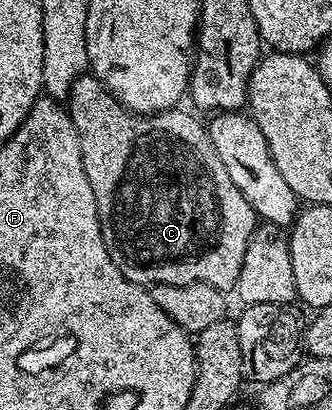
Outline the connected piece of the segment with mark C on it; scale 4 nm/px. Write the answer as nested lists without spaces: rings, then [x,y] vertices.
[[[92,73],[81,74],[71,85],[67,98],[67,110],[75,129],[79,133],[79,153],[83,153],[83,173],[87,173],[87,181],[91,184],[91,193],[95,193],[95,209],[99,217],[99,225],[103,233],[103,245],[107,245],[107,253],[111,253],[111,261],[127,277],[127,281],[152,285],[187,285],[188,283],[206,283],[215,289],[229,293],[234,290],[239,281],[239,269],[243,269],[243,253],[247,253],[247,245],[251,241],[254,231],[259,226],[259,216],[255,209],[235,189],[235,181],[231,181],[223,161],[219,161],[219,153],[215,153],[215,145],[211,141],[208,130],[196,119],[196,114],[188,115],[182,109],[159,111],[151,115],[130,113],[115,96],[105,88],[101,80]]]

